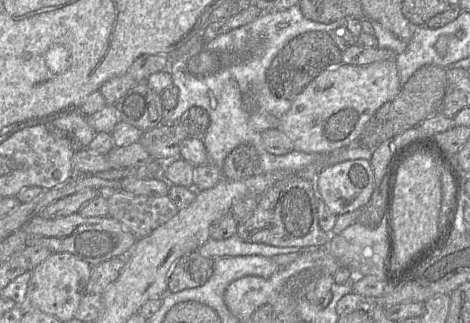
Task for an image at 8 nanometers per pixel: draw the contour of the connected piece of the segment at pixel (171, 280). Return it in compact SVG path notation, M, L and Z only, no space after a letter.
M197 251L181 257L172 267L168 278L168 292L176 293L185 289L197 288L205 284L214 270L214 259L205 258Z

